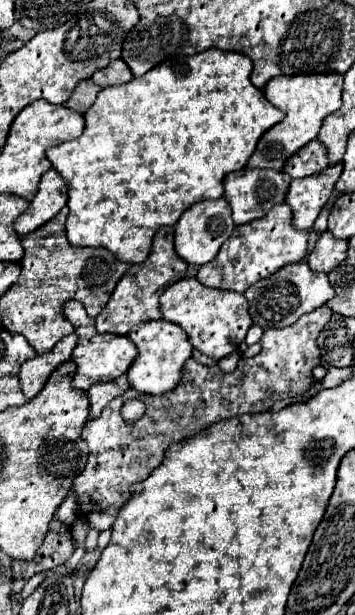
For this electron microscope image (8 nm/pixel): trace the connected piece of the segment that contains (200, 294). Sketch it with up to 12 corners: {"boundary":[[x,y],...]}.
{"boundary":[[195,278],[159,298],[163,320],[217,360],[253,324],[243,294]]}

